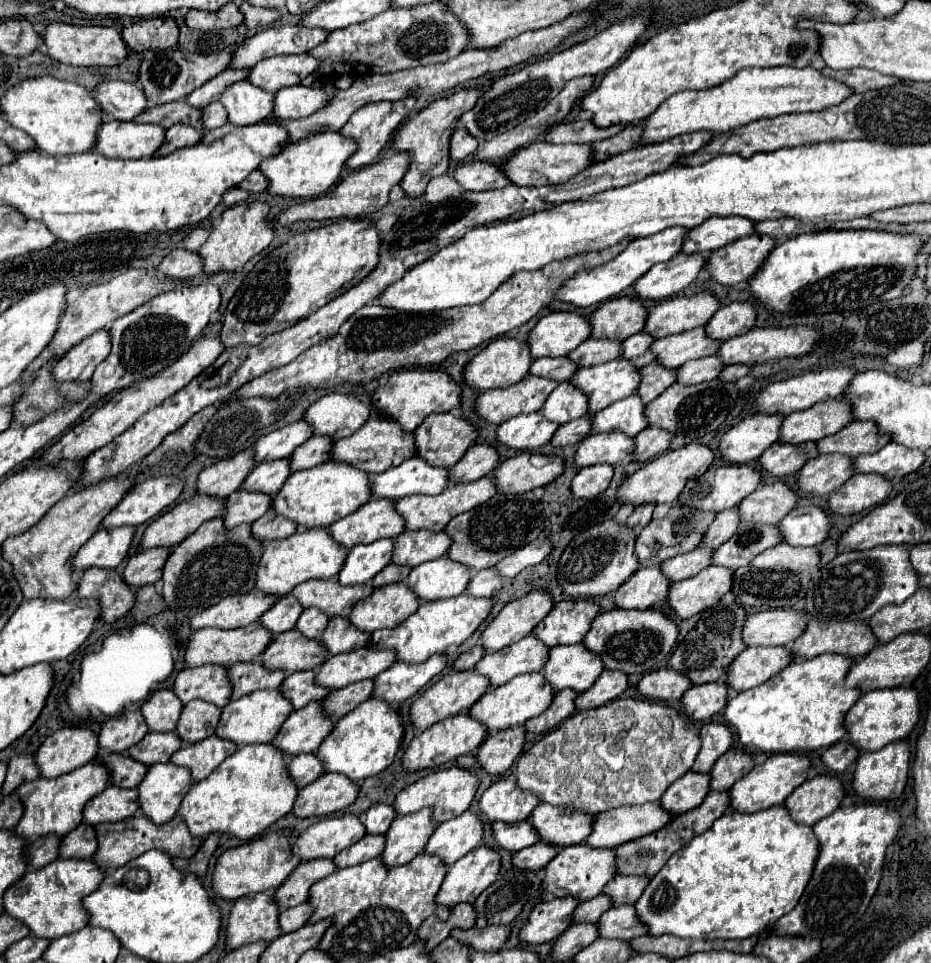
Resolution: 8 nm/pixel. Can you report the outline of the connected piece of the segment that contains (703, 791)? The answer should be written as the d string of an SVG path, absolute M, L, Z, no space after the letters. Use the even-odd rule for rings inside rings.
M687 772L685 776L677 778L669 786L669 790L665 790L665 796L661 796L659 804L665 812L677 816L697 808L697 804L701 804L707 794L709 794L709 774Z

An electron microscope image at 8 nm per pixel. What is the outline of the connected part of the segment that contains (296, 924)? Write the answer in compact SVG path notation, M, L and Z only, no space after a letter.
M299 904L299 906L295 906L295 908L283 910L283 912L279 914L281 932L283 932L283 934L289 934L289 932L301 928L301 926L307 922L307 918L311 916L311 912L313 912L313 908L311 908L309 904Z

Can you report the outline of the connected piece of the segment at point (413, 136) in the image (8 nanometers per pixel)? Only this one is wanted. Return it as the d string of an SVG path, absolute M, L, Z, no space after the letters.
M485 80L477 88L463 88L455 94L451 94L451 96L439 98L399 128L393 146L397 150L407 150L407 152L413 154L413 162L411 162L405 178L401 180L401 186L409 196L421 196L431 178L447 174L447 170L449 170L449 136L453 134L453 128L455 128L457 120L465 112L475 108L479 96L483 96L483 92L487 92L487 88L491 88L491 84L493 84L493 80Z

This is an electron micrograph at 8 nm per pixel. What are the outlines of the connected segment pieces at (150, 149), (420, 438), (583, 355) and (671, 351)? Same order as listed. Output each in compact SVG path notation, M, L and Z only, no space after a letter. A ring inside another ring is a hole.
M103 122L95 152L107 158L149 158L163 144L165 128L155 124L135 124L135 122Z
M443 412L427 416L413 432L413 438L417 456L429 464L449 468L475 442L477 432L467 420Z
M585 340L581 346L575 348L575 352L569 352L567 358L573 360L577 366L597 366L611 362L613 358L621 356L621 342L615 340Z
M699 326L699 328L693 328L683 334L673 334L673 336L655 340L649 350L655 354L657 364L661 364L669 370L675 370L689 360L713 356L719 346L721 346L721 342L707 338L705 328Z

